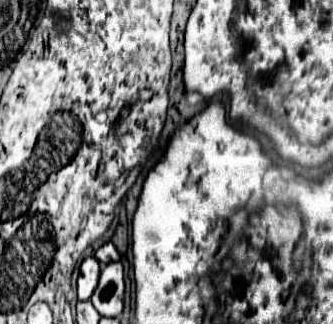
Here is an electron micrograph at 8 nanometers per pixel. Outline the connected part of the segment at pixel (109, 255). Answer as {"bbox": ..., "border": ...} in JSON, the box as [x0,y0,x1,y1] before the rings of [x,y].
{"bbox":[95,241,121,265],"border":[[[109,241],[109,243],[105,243],[103,247],[99,247],[97,249],[97,253],[95,253],[95,257],[97,257],[97,261],[99,263],[103,263],[103,265],[107,265],[107,263],[111,263],[111,261],[119,261],[121,257],[119,257],[119,253],[117,253],[117,249],[115,249],[115,245]]]}

